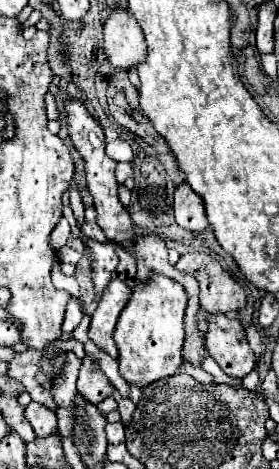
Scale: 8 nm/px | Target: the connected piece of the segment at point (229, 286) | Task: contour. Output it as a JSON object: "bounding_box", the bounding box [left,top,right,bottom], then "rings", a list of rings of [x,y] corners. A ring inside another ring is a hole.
{"bounding_box":[176,251,246,313],"rings":[[[190,251],[180,257],[176,269],[192,275],[200,285],[200,307],[208,313],[232,313],[246,307],[246,291],[236,283],[208,251]]]}

